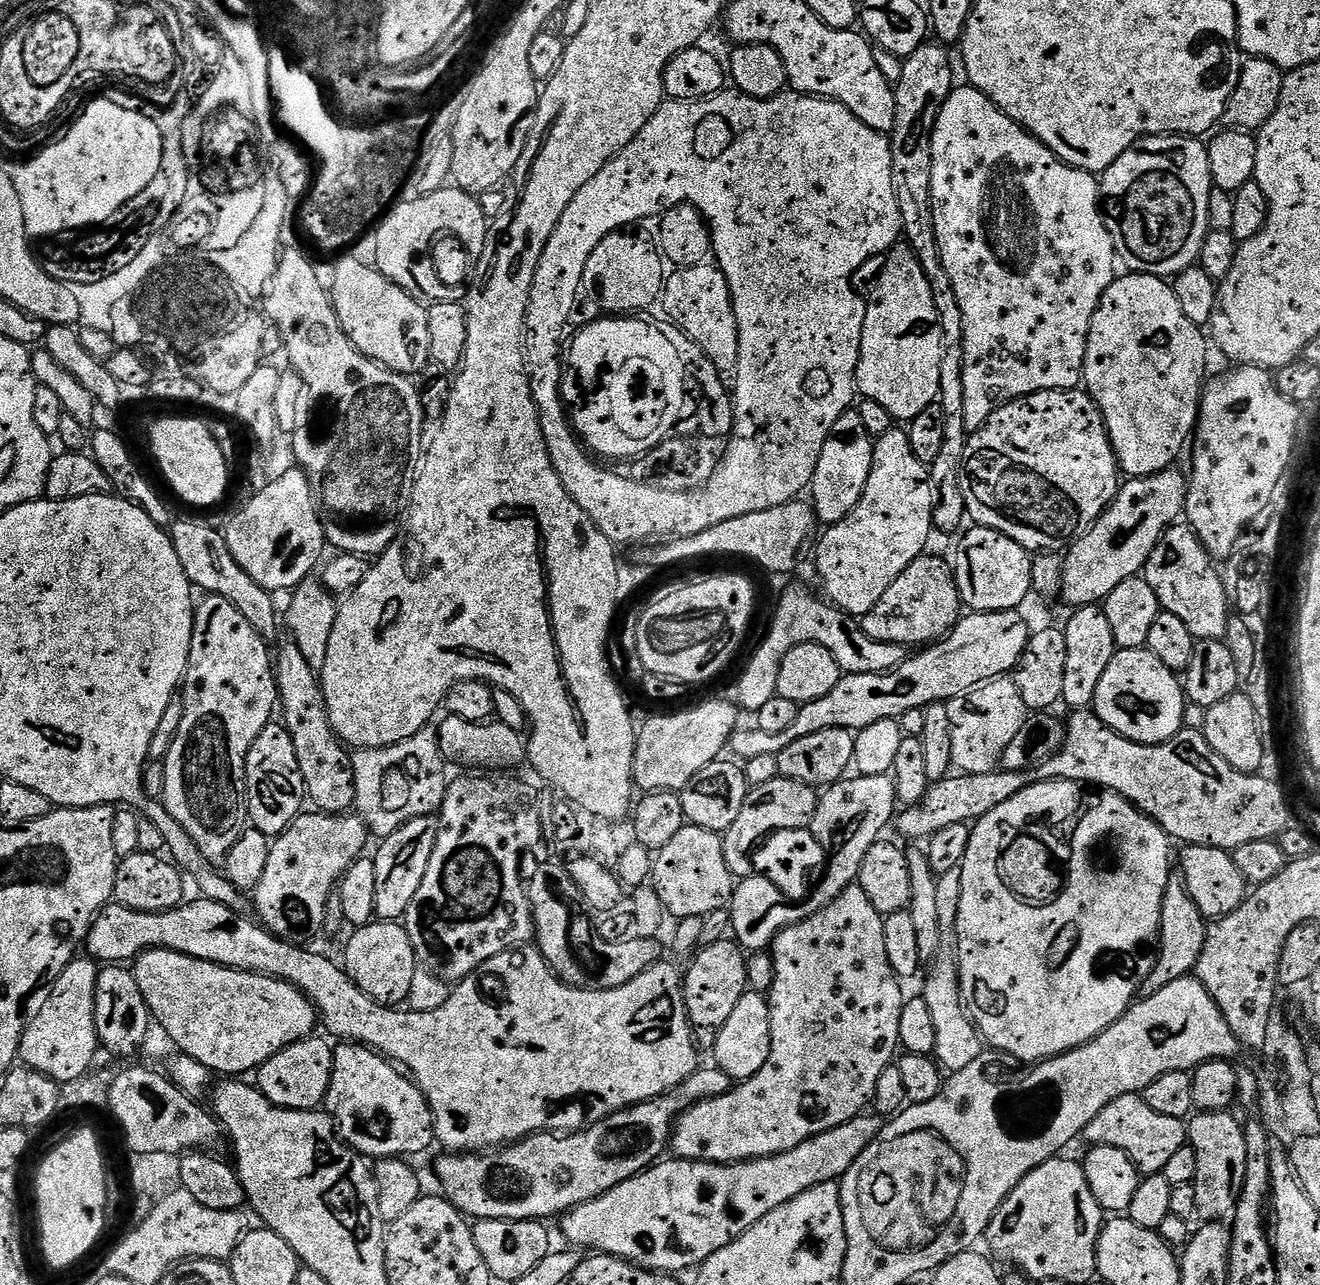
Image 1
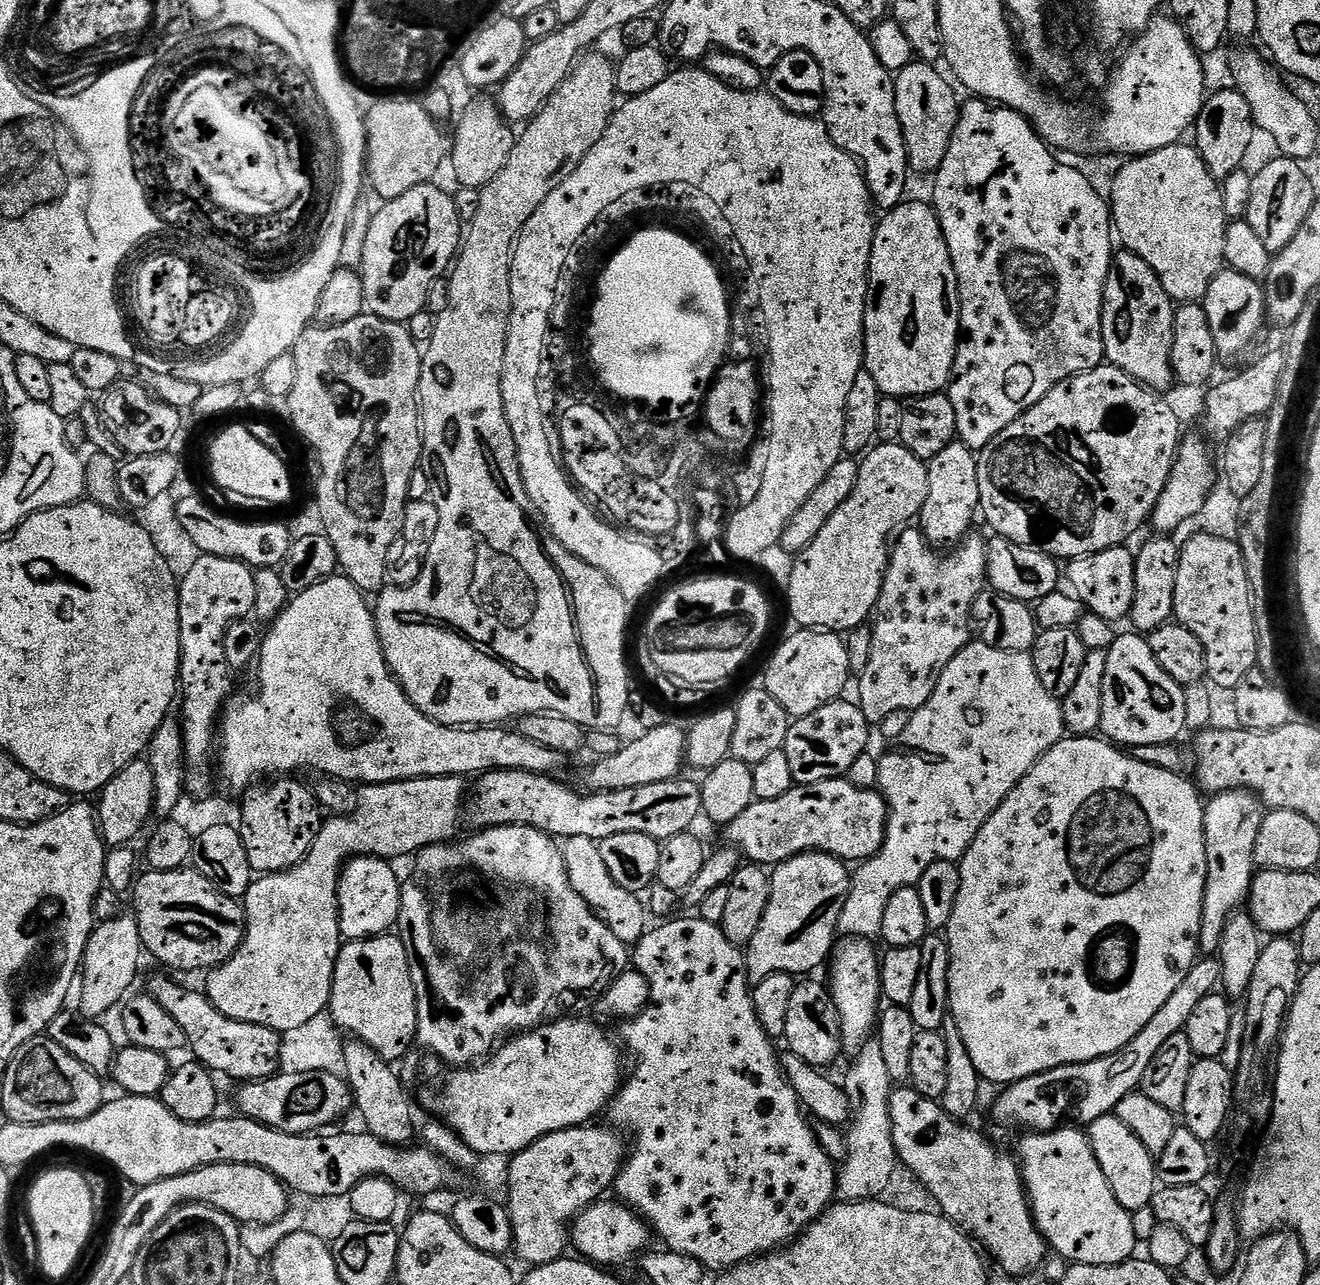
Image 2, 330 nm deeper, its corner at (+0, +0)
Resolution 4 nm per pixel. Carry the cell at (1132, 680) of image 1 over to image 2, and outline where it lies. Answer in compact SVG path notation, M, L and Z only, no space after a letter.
M1135 631L1117 635L1107 650L1106 678L1102 682L1102 722L1100 732L1103 739L1129 749L1155 744L1170 744L1179 741L1180 732L1185 731L1186 698L1184 688L1162 666L1158 666L1158 658L1154 658L1154 650L1150 650L1147 639Z

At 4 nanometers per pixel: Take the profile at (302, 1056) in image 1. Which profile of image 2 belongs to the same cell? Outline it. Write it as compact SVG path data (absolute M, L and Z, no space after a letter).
M168 976L150 977L146 992L160 1003L162 1010L166 1010L174 1022L178 1022L178 1026L182 1026L190 1052L209 1072L221 1077L229 1076L235 1082L269 1080L277 1075L281 1033L266 1026L226 1018L208 1001L203 991L191 992Z

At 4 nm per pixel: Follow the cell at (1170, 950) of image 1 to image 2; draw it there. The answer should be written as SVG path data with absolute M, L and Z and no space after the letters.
M1246 788L1217 792L1205 803L1206 886L1200 927L1200 952L1205 957L1212 958L1219 953L1226 922L1230 922L1235 912L1241 911L1248 899L1252 877L1258 871L1254 862L1254 842L1258 842L1258 830L1262 830L1265 811L1259 796Z

